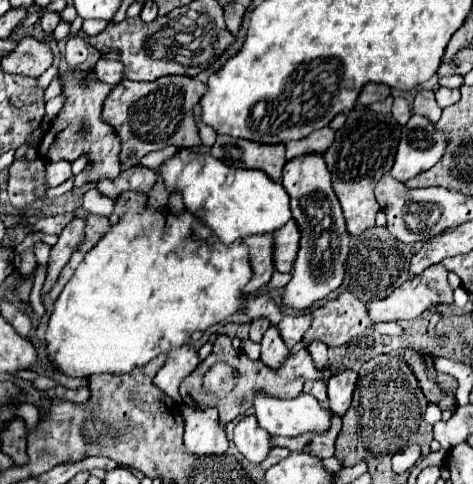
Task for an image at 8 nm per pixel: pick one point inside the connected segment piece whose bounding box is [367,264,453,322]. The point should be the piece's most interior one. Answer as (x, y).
(411, 299)

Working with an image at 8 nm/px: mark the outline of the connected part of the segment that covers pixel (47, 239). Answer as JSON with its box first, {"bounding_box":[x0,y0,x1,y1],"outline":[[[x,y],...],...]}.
{"bounding_box":[13,232,58,276],"outline":[[[31,232],[25,236],[25,240],[21,244],[15,246],[15,258],[13,258],[13,264],[15,264],[15,272],[21,274],[21,276],[31,276],[37,262],[35,262],[35,244],[37,242],[45,242],[49,246],[53,246],[58,240],[58,235],[43,234],[43,232]]]}

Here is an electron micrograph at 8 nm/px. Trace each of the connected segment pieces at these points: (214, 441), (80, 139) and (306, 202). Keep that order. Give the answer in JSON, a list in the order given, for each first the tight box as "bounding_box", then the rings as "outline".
[{"bounding_box":[181,406,229,454],"outline":[[[183,406],[181,410],[185,420],[185,446],[191,454],[223,454],[229,446],[223,426],[219,424],[215,408],[191,408]]]},{"bounding_box":[39,72,121,184],"outline":[[[77,72],[63,74],[63,94],[67,96],[67,104],[63,106],[61,114],[57,114],[57,120],[47,130],[39,144],[39,156],[45,162],[75,162],[79,156],[87,154],[88,163],[91,164],[88,183],[96,184],[100,180],[113,180],[121,172],[117,166],[117,150],[119,150],[119,138],[101,122],[101,102],[105,100],[105,94],[109,94],[109,84],[89,80],[87,86],[83,86],[83,80],[87,76],[81,76]]]},{"bounding_box":[281,154,349,312],"outline":[[[309,154],[305,158],[289,160],[285,164],[281,184],[289,194],[293,220],[301,232],[299,252],[291,270],[291,280],[281,292],[281,304],[303,312],[341,286],[345,276],[345,258],[349,252],[349,232],[345,228],[339,200],[331,188],[331,174],[325,166],[323,156]]]}]

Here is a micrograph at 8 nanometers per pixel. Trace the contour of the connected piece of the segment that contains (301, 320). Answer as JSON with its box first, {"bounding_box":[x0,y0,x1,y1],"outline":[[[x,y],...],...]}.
{"bounding_box":[277,314,311,350],"outline":[[[299,314],[299,316],[283,316],[281,322],[277,324],[277,330],[285,346],[291,350],[297,342],[301,342],[309,326],[311,326],[311,314]]]}

